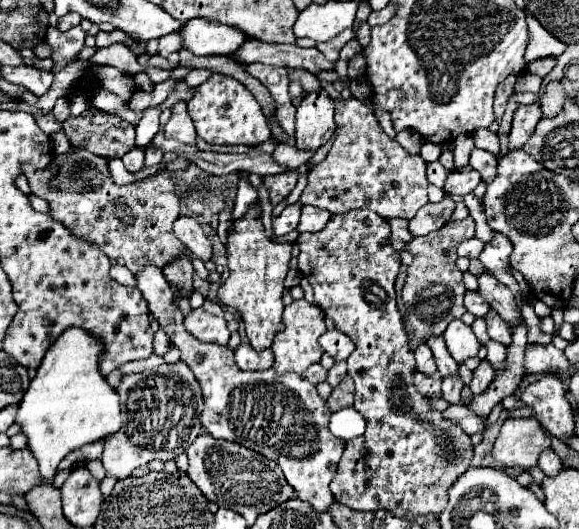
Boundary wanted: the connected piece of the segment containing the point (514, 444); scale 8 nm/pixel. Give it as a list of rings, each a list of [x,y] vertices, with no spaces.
[[[535,417],[507,419],[493,443],[491,457],[499,467],[531,469],[543,449],[551,447],[547,431]]]

